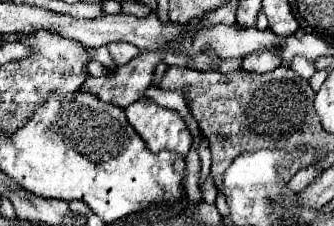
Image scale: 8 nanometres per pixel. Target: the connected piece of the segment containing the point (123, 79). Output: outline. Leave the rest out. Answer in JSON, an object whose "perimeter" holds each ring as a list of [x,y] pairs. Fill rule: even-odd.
{"perimeter":[[[166,49],[158,51],[142,51],[138,57],[134,57],[130,63],[116,69],[114,77],[88,77],[82,85],[82,91],[94,93],[98,99],[128,107],[130,103],[138,101],[142,91],[150,87],[154,69],[162,61],[162,55],[168,53]]]}

